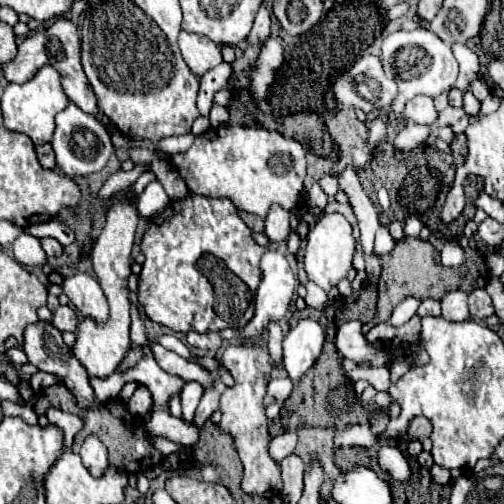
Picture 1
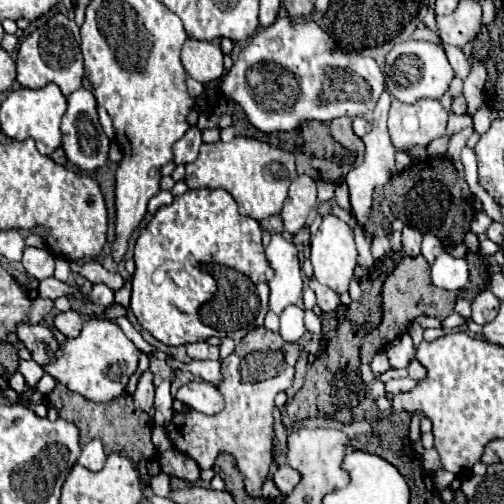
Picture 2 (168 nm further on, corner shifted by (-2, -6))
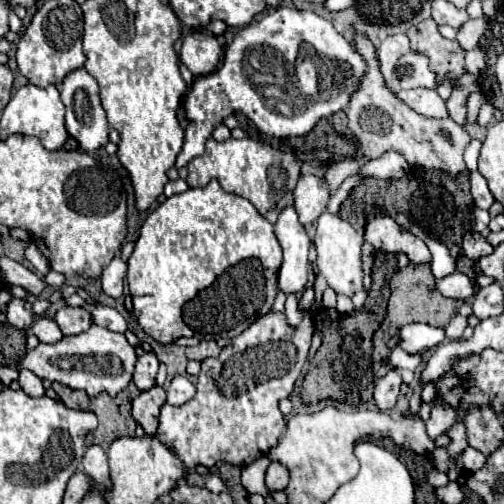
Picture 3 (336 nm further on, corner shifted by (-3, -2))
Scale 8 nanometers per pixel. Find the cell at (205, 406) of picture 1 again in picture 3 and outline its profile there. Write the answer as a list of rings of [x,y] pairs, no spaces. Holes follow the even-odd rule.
[[[175,376],[171,380],[171,386],[167,388],[167,404],[173,406],[181,406],[185,402],[189,402],[191,398],[195,398],[195,384],[191,378],[187,376]]]

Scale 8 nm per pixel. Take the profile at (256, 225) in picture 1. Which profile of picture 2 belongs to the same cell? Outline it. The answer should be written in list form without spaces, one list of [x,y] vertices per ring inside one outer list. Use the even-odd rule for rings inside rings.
[[[274,214],[274,216],[266,218],[266,220],[262,220],[260,224],[262,224],[262,228],[264,228],[264,230],[270,230],[272,234],[274,234],[274,232],[282,232],[282,230],[284,230],[284,224],[282,224],[280,214]]]

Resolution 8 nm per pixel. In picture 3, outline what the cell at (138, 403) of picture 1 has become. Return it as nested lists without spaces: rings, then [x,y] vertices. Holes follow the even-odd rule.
[[[153,352],[139,356],[135,372],[133,372],[133,382],[139,390],[149,390],[151,386],[155,386],[155,376],[157,376],[157,368],[159,368],[159,360]]]

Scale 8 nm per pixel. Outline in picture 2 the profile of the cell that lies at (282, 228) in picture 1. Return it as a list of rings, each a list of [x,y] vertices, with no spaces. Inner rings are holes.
[[[302,174],[298,176],[288,190],[288,198],[282,208],[282,220],[284,220],[284,230],[288,234],[296,234],[306,226],[306,218],[310,210],[314,210],[318,204],[316,200],[316,182]]]

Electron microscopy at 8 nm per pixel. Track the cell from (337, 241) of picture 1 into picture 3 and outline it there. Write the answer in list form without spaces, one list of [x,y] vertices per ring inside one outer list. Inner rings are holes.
[[[323,212],[317,220],[317,234],[315,234],[315,248],[317,248],[317,270],[327,280],[327,284],[337,294],[353,296],[363,286],[363,270],[361,270],[361,234],[337,214]]]

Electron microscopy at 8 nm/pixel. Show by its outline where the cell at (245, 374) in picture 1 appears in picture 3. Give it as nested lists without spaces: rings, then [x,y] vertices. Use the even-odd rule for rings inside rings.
[[[269,312],[263,318],[267,320],[253,322],[221,350],[217,356],[221,360],[219,374],[199,374],[193,400],[183,406],[165,404],[161,408],[157,436],[179,456],[185,474],[195,466],[213,466],[219,460],[249,466],[265,456],[285,430],[285,418],[277,402],[293,392],[311,346],[313,321],[307,314],[301,326],[291,330],[285,322],[285,314]]]

